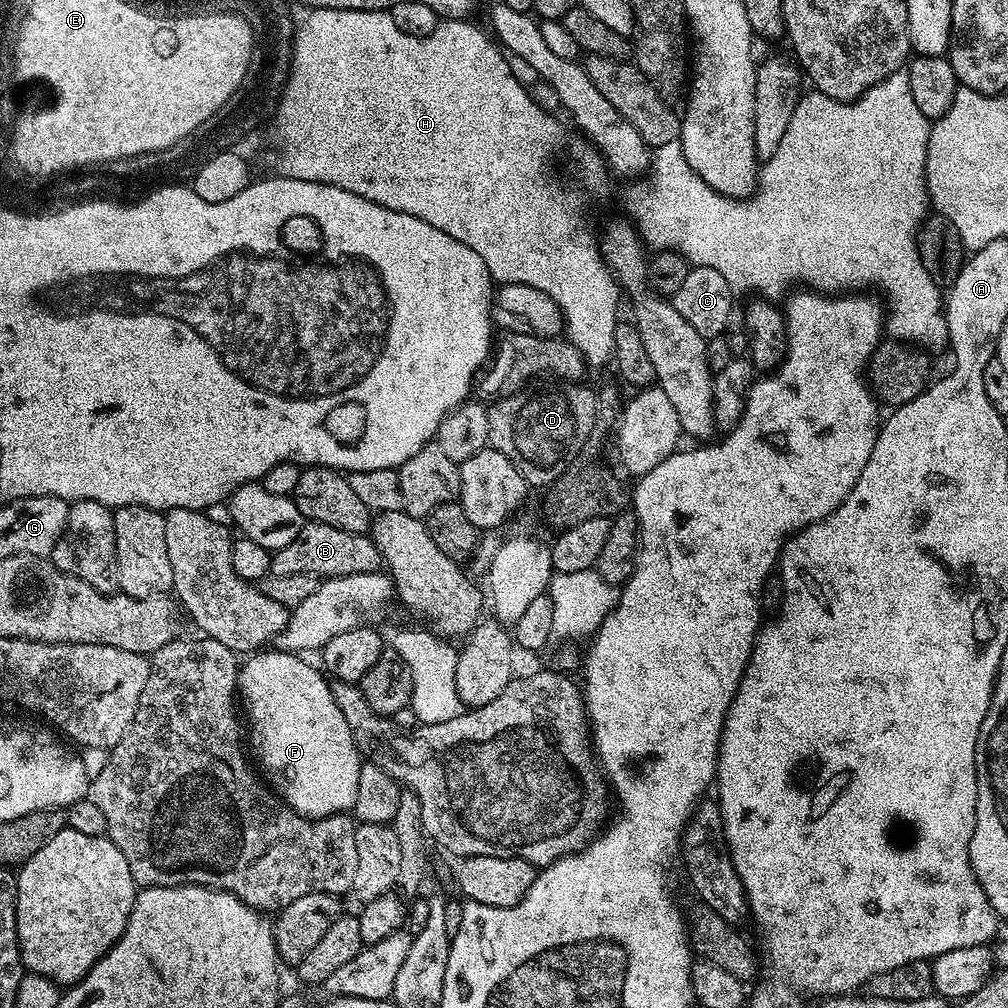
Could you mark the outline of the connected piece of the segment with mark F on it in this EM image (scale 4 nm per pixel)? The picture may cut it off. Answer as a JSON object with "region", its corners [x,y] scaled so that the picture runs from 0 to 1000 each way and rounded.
{"region":[[[258,645],[247,650],[243,654],[246,656],[243,659],[241,656],[236,663],[236,690],[241,705],[242,702],[246,705],[246,714],[250,717],[250,738],[254,741],[259,760],[266,765],[265,777],[286,801],[309,813],[318,813],[320,810],[336,806],[348,807],[355,792],[359,751],[347,728],[347,720],[343,720],[343,712],[339,712],[339,704],[335,704],[335,698],[331,696],[329,679],[314,660],[313,664],[312,660],[305,659],[301,650],[266,646]]]}

